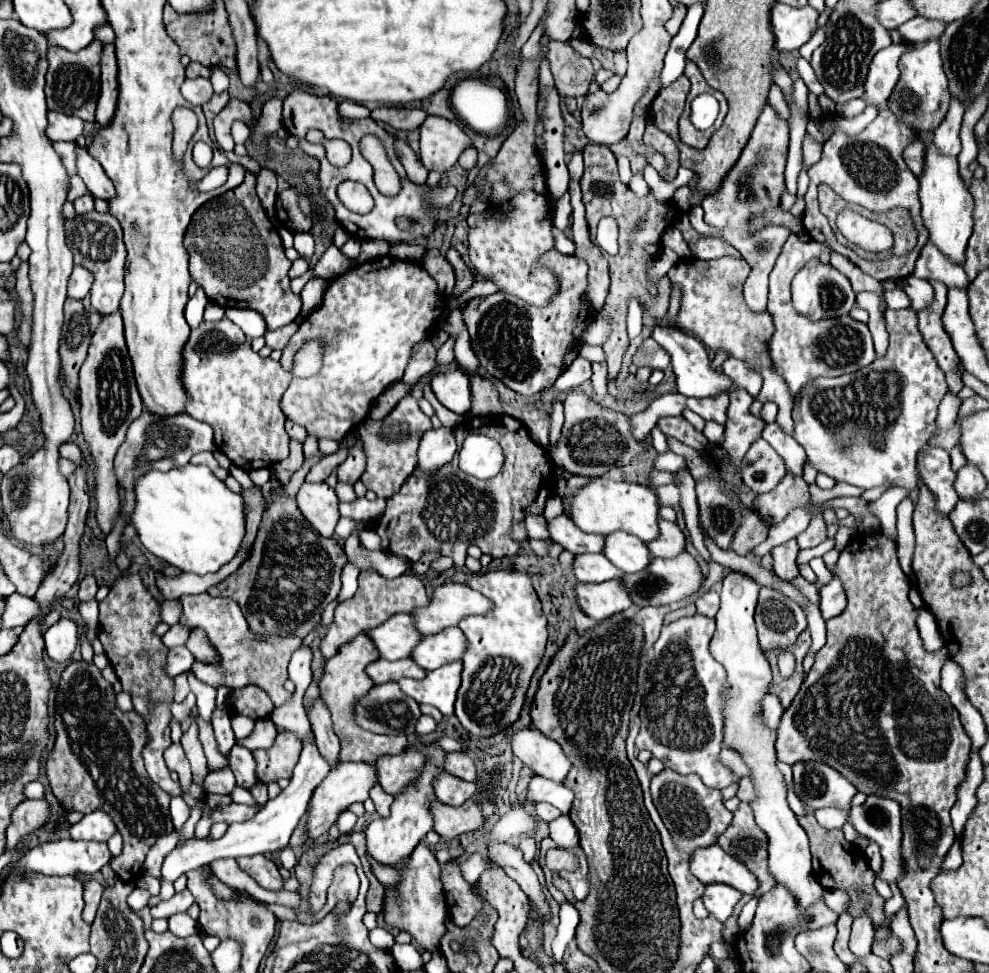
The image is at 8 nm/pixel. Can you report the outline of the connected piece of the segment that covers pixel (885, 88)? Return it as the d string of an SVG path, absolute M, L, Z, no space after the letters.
M892 44L874 56L864 82L864 100L868 104L878 106L880 110L888 108L888 98L900 80L898 60L902 52L908 50L908 46L910 44Z

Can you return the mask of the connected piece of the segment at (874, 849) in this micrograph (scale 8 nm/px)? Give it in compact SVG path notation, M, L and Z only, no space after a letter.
M874 842L868 844L868 848L866 848L866 856L868 856L870 868L872 868L874 872L878 872L878 870L882 868L882 856L880 856L880 850L878 850L878 846L876 846Z

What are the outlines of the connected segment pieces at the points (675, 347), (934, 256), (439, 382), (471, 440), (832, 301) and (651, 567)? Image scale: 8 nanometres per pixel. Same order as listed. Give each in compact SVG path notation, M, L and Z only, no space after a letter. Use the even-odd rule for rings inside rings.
M662 320L660 324L654 326L652 330L652 338L666 350L666 354L670 356L670 364L672 370L678 378L678 392L684 396L694 396L694 398L706 398L706 396L716 396L720 392L730 392L732 390L732 382L730 378L726 380L726 376L722 372L714 372L710 368L710 360L706 354L706 348L700 340L696 340L694 336L684 334L682 330L676 330L672 324L668 324L666 320Z
M926 242L926 246L920 252L920 258L914 268L916 278L934 278L942 280L946 286L968 286L968 278L962 264L952 262L948 256L944 256L932 242Z
M462 368L446 370L432 376L432 392L442 406L456 414L468 414L472 408L470 402L470 378Z
M472 433L466 436L458 454L460 454L460 470L480 480L492 478L502 466L502 448L492 438L482 434ZM478 462L492 462L492 464L482 466Z
M812 258L792 280L792 304L800 314L806 314L814 320L818 318L836 318L848 314L856 302L856 294L850 286L850 280L840 274L832 264L822 264L820 258Z
M680 552L676 558L652 558L652 562L644 570L634 574L622 574L620 582L628 590L636 606L650 606L650 604L660 606L660 604L672 604L676 600L694 594L702 584L702 572L696 560L688 552Z

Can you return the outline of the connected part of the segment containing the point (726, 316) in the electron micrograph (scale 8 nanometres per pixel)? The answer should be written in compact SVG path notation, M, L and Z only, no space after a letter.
M724 256L724 258L708 260L708 262L682 260L676 266L672 266L668 272L668 278L674 286L678 286L682 290L678 328L694 332L714 352L724 350L732 358L746 360L746 362L754 364L764 378L762 390L756 396L756 400L776 402L776 406L778 406L776 422L786 434L792 436L794 434L794 422L790 416L792 398L790 398L790 392L786 390L786 384L782 382L782 378L778 378L774 374L774 370L770 370L770 358L766 356L766 338L770 338L770 334L774 332L772 318L768 312L764 312L764 314L750 312L748 306L744 304L742 294L736 288L736 284L742 284L748 278L748 274L750 274L748 262L744 258L738 260L734 256Z

